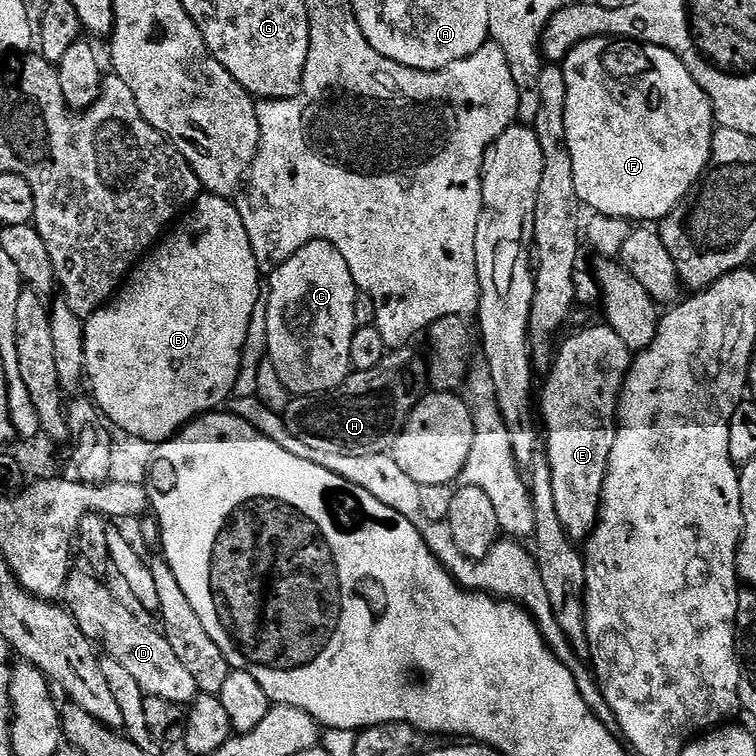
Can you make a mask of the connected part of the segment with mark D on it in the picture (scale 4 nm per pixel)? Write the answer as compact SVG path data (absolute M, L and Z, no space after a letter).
M73 571L68 577L62 597L63 607L76 619L82 634L86 634L93 642L101 640L104 643L103 655L114 658L114 662L119 662L138 681L138 686L142 686L145 696L162 698L166 702L174 702L181 706L191 705L198 695L194 677L190 675L190 670L186 670L186 666L182 666L182 661L178 654L174 654L174 649L170 647L170 642L164 637L163 631L159 627L151 628L146 621L139 620L98 577L91 576L96 574L88 572Z

